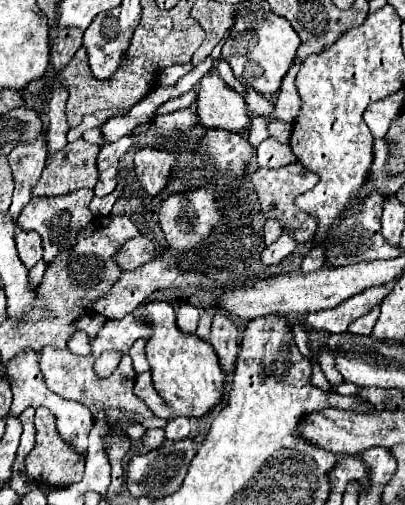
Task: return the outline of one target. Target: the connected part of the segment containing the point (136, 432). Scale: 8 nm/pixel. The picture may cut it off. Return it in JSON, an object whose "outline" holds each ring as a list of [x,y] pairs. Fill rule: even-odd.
{"outline":[[[121,422],[121,428],[131,436],[133,442],[141,440],[141,436],[145,436],[145,432],[147,432],[147,428],[141,426],[141,424],[127,424],[127,422]]]}

